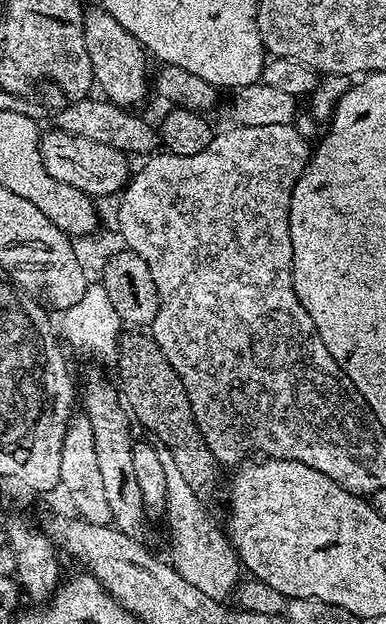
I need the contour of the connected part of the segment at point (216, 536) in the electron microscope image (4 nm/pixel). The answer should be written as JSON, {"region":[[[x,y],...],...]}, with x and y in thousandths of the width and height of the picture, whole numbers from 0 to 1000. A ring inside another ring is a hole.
{"region":[[[404,715],[420,750],[430,761],[430,814],[422,829],[435,830],[435,853],[446,859],[446,894],[440,904],[477,925],[513,942],[539,946],[562,939],[580,946],[604,938],[601,926],[619,928],[627,920],[622,896],[611,891],[611,880],[583,851],[549,838],[539,825],[531,800],[518,798],[492,782],[492,776],[472,764],[472,755],[451,731],[440,731],[440,718]]]}

